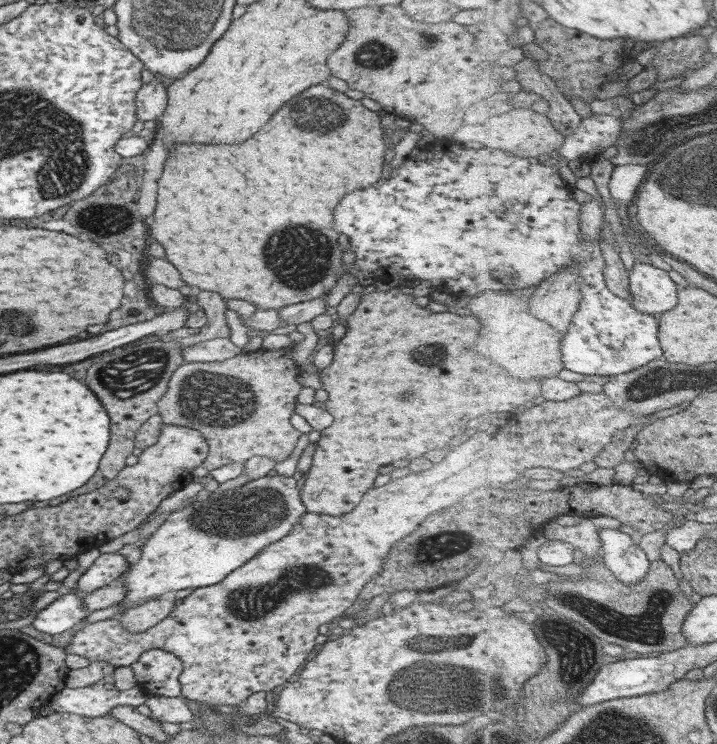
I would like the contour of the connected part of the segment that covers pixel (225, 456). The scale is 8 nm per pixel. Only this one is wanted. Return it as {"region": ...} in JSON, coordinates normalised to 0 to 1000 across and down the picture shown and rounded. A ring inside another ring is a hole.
{"region":[[[392,468],[382,472],[357,470],[350,474],[331,474],[322,481],[314,484],[297,485],[297,487],[266,487],[255,488],[250,491],[237,505],[233,513],[233,524],[227,528],[227,532],[219,539],[219,556],[223,559],[227,571],[250,571],[261,575],[275,577],[285,586],[287,595],[290,597],[289,613],[283,617],[280,626],[286,632],[297,632],[307,626],[314,626],[322,621],[340,621],[356,613],[365,613],[371,616],[379,616],[385,621],[392,621],[397,616],[403,616],[403,610],[409,602],[414,589],[421,583],[414,579],[403,569],[403,559],[410,554],[410,546],[413,544],[413,532],[418,526],[418,516],[414,513],[413,505],[418,497],[411,492],[409,484],[404,483],[404,468]]]}

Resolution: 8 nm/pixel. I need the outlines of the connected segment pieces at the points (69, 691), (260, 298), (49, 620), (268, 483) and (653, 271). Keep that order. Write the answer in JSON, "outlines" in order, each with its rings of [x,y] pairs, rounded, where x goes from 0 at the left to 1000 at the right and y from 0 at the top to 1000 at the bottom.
{"outlines":[[[[135,919],[110,925],[89,922],[82,930],[68,935],[66,948],[75,957],[135,964],[146,962],[159,949],[194,949],[208,937],[195,921],[169,929],[158,922]]],[[[442,112],[439,116],[423,121],[417,129],[406,132],[397,140],[406,142],[406,153],[403,153],[400,142],[392,142],[384,151],[384,156],[378,156],[367,172],[361,172],[347,188],[342,188],[336,194],[255,194],[255,196],[241,196],[230,212],[225,239],[219,242],[219,277],[213,285],[213,301],[208,301],[211,323],[227,331],[230,349],[247,362],[252,378],[258,379],[258,384],[272,384],[278,390],[301,392],[314,405],[322,401],[344,403],[358,413],[358,417],[389,417],[400,410],[453,398],[467,384],[471,374],[487,366],[487,356],[476,356],[478,341],[476,340],[476,331],[470,328],[473,317],[462,306],[462,290],[464,290],[462,285],[478,261],[484,261],[495,253],[506,253],[506,250],[512,250],[529,239],[534,208],[538,204],[526,149],[506,144],[499,134],[488,133],[459,116],[453,117]]],[[[100,796],[85,798],[71,812],[54,821],[40,841],[68,855],[95,848],[116,835],[124,824],[114,805],[113,798]]],[[[377,636],[367,642],[347,647],[346,649],[339,651],[339,653],[333,653],[333,656],[311,659],[311,661],[304,659],[296,663],[289,663],[285,667],[275,669],[271,675],[266,675],[266,677],[257,680],[258,677],[259,673],[252,675],[254,681],[250,685],[244,685],[241,690],[237,690],[222,702],[222,706],[216,712],[209,715],[201,734],[197,738],[197,746],[194,747],[191,758],[185,761],[177,758],[177,765],[174,765],[170,770],[177,770],[177,776],[170,784],[176,790],[174,804],[167,806],[165,812],[158,813],[173,815],[174,819],[179,819],[185,815],[191,815],[191,812],[206,808],[208,804],[219,804],[222,801],[232,800],[238,801],[247,796],[247,793],[255,793],[255,790],[273,792],[278,789],[303,785],[303,782],[308,781],[310,777],[314,777],[319,770],[325,769],[325,766],[333,765],[333,762],[339,761],[342,755],[356,749],[356,745],[360,745],[367,737],[370,737],[370,734],[378,733],[381,728],[386,728],[389,724],[395,723],[395,720],[400,720],[400,718],[403,718],[410,710],[410,706],[417,696],[427,690],[425,681],[423,681],[423,677],[418,675],[418,667],[414,660],[411,645],[406,641],[397,642],[397,640],[389,640],[382,636]]],[[[890,345],[877,375],[883,410],[891,419],[919,426],[946,410],[950,387],[934,364],[915,360]]]]}

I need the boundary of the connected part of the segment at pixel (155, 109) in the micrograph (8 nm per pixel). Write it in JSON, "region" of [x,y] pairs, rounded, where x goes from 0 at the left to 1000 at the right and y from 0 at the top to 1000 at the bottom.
{"region":[[[225,105],[223,109],[197,112],[187,132],[190,159],[197,163],[219,163],[227,153],[232,134],[232,118]]]}

